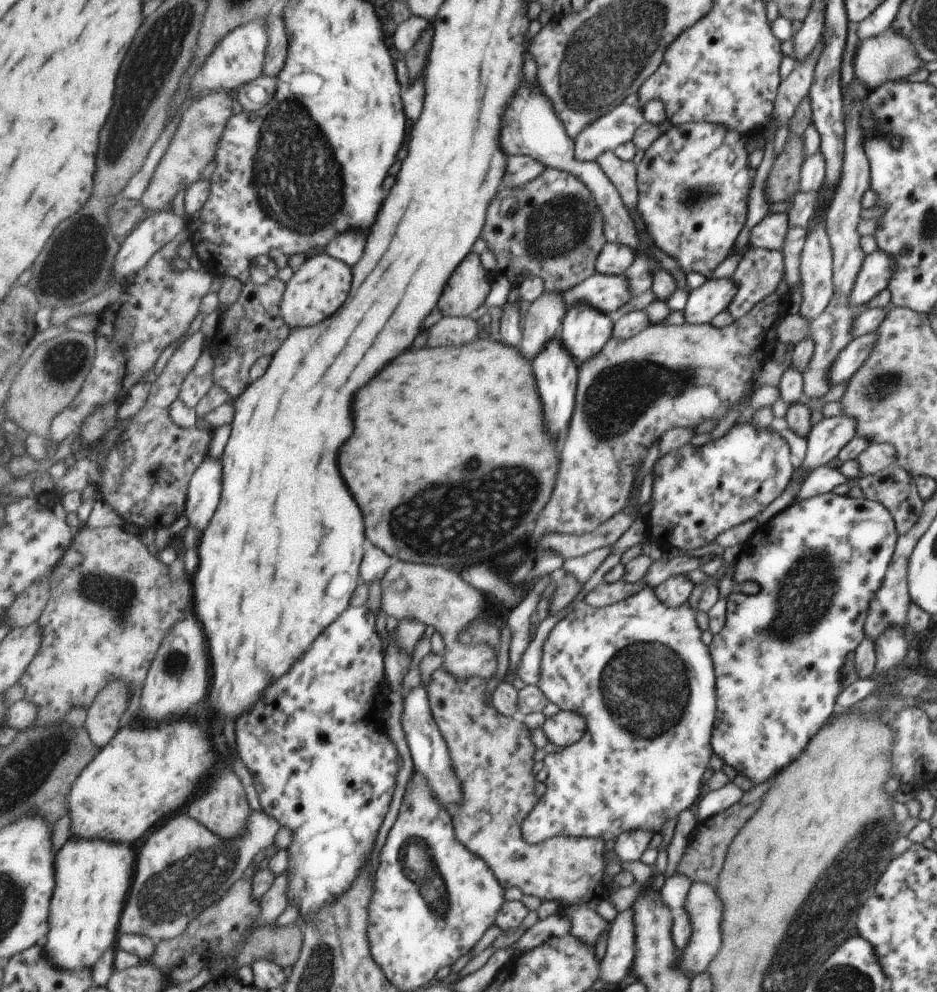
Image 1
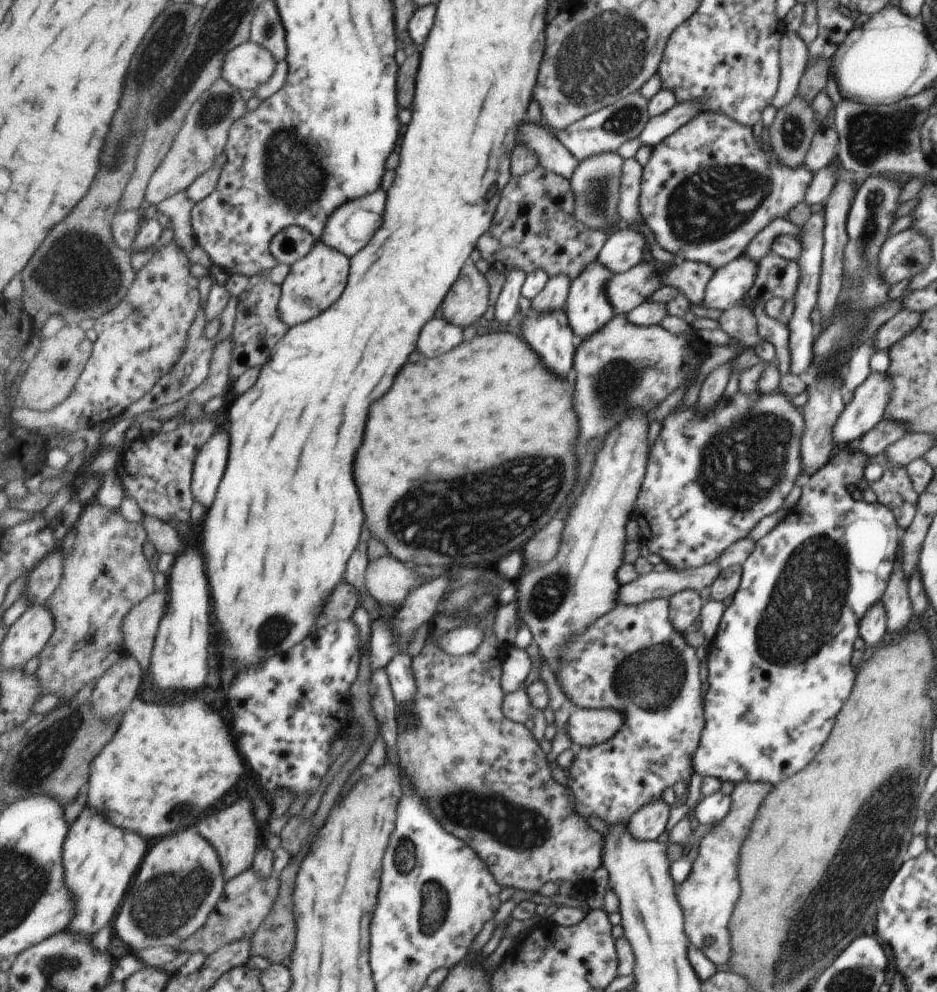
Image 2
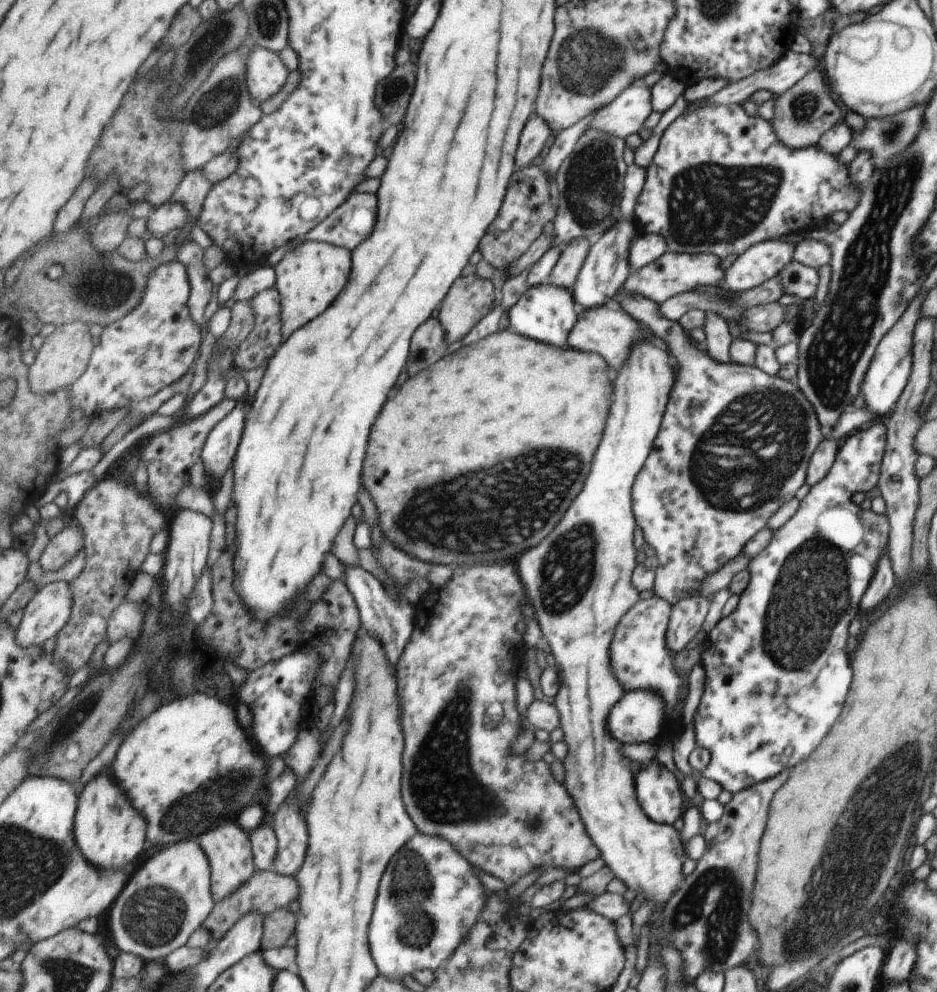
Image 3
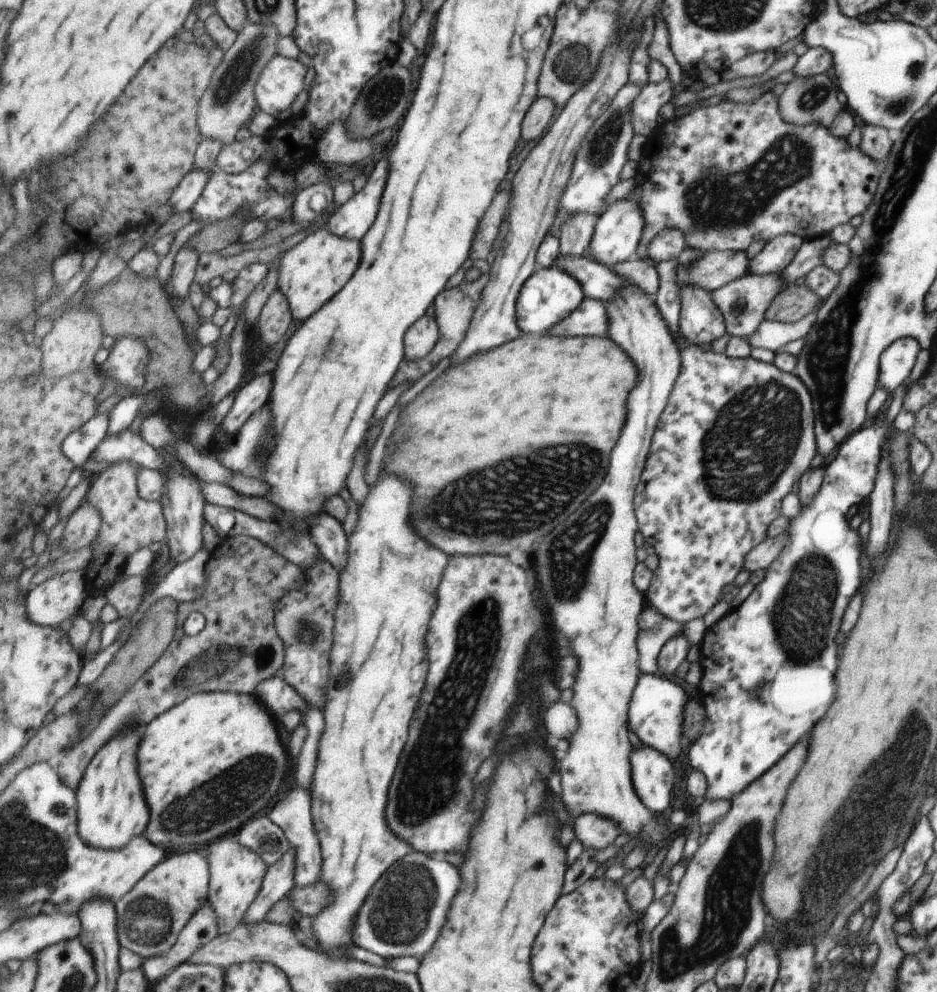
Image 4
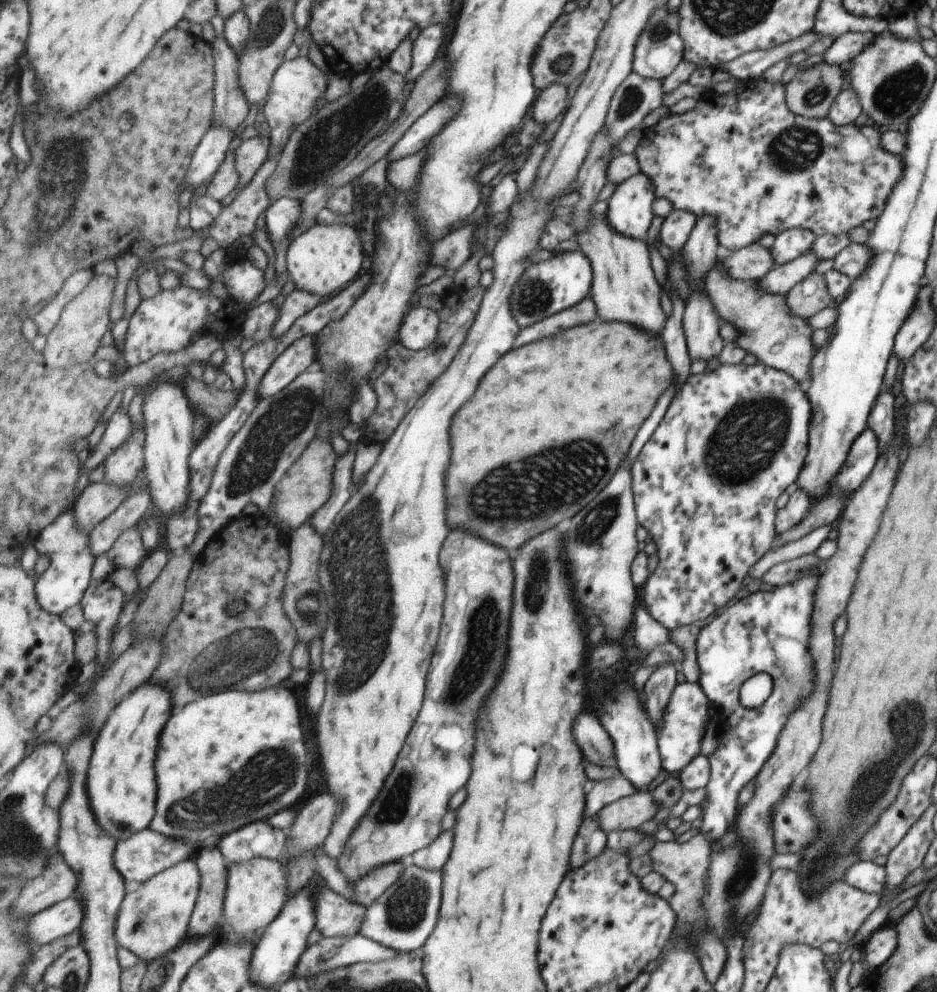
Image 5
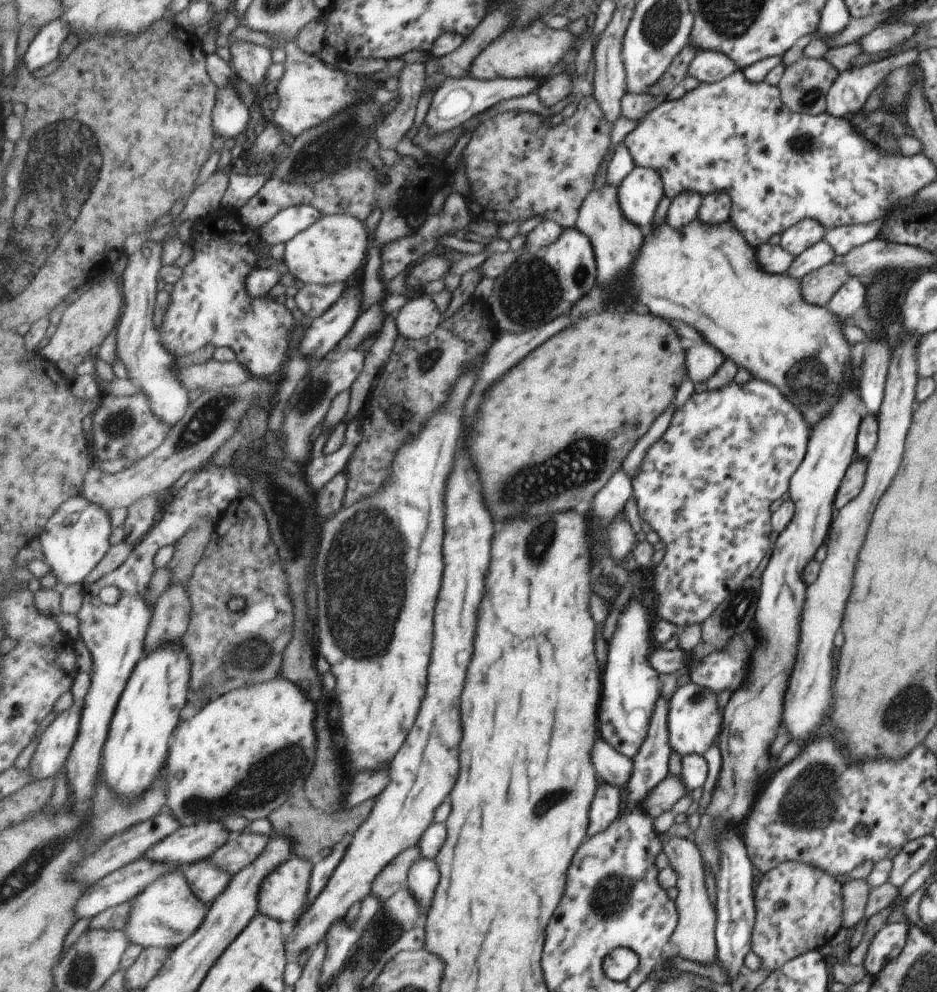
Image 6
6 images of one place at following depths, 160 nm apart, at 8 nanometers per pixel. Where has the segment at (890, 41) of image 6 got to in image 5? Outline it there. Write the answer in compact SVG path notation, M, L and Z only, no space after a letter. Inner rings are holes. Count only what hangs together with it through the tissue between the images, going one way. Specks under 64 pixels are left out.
M871 33L842 34L836 37L831 46L823 53L823 61L836 65L841 64L841 62L850 61L867 45L870 45L873 39L874 35Z

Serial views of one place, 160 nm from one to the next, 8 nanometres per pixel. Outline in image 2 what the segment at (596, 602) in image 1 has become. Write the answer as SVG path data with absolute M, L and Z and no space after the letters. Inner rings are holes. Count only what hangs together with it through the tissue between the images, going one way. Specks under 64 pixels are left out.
M713 563L681 573L662 566L654 568L650 573L637 576L630 583L620 586L620 604L634 605L653 599L670 599L674 594L686 590L699 594L705 586L710 586L720 570Z

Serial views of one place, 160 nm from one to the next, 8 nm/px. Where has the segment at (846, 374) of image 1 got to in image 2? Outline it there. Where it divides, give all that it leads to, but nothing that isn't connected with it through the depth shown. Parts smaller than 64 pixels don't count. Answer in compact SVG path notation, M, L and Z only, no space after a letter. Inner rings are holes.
M901 310L895 316L891 316L884 324L877 328L875 338L873 340L874 352L886 350L901 340L903 336L907 336L909 332L913 332L913 328L919 324L919 312L909 312L909 310Z

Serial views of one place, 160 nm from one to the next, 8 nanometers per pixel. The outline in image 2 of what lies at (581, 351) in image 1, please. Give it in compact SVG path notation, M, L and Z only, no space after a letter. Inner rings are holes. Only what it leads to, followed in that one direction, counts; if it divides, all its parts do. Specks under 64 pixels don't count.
M597 258L590 265L587 265L587 268L576 279L572 280L570 297L565 311L571 326L574 328L578 343L601 330L617 314L608 295L608 285L616 274Z

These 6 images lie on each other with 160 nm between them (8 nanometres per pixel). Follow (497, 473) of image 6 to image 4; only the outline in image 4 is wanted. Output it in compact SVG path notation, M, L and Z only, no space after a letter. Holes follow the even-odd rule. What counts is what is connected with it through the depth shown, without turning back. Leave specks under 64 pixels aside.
M522 334L514 341L509 341L497 349L487 353L478 354L469 364L460 365L461 368L451 366L447 368L439 380L431 388L419 396L409 410L405 412L393 444L389 448L387 466L395 466L403 478L415 478L419 482L419 498L415 498L415 526L419 526L419 532L423 538L431 538L435 546L439 546L443 552L451 556L455 554L489 554L505 555L519 550L531 550L533 544L549 532L553 532L561 522L565 522L575 510L583 506L583 502L602 485L607 478L612 461L612 453L618 445L626 414L627 394L638 384L638 370L635 362L631 362L629 356L621 348L615 348L617 342L611 338L561 338L551 334ZM503 466L503 474L481 474L487 470L497 472ZM527 512L531 512L531 528L527 528Z

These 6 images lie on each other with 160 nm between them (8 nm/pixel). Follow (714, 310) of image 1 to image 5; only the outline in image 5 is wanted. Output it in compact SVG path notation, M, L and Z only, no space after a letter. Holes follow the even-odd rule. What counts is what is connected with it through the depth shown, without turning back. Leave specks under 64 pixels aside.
M797 227L779 233L769 248L775 266L793 261L799 255L809 252L814 241L813 231L804 228Z

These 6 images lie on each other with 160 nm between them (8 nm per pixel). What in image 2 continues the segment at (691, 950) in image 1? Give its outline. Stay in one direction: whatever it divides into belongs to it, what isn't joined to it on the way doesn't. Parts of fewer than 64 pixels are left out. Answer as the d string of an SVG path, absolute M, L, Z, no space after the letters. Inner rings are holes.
M747 781L734 785L729 794L731 806L728 813L701 836L697 844L697 857L692 862L689 874L678 884L678 901L682 907L686 933L691 934L691 944L699 946L699 950L720 969L726 968L732 956L727 922L735 900L739 898L739 848L743 846L749 826L755 822L755 816L759 814L763 800L767 798L767 792L770 794L771 788L771 783Z

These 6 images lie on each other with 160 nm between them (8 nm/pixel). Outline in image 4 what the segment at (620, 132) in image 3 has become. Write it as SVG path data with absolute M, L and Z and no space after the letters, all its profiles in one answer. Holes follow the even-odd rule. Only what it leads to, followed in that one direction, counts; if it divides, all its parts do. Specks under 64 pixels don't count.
M670 77L658 83L649 83L641 89L639 96L630 103L632 129L635 135L647 136L657 127L657 112L672 96Z

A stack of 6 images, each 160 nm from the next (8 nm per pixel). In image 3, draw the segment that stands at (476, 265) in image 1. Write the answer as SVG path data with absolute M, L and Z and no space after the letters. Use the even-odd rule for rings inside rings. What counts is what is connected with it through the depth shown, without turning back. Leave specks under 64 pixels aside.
M463 276L445 298L439 318L445 328L446 343L465 338L489 312L495 302L495 286L490 279Z

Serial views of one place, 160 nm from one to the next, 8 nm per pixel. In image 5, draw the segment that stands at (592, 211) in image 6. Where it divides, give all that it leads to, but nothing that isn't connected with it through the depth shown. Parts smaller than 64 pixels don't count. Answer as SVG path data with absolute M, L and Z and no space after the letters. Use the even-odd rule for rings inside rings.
M607 212L605 217L595 217L582 233L577 236L579 249L585 253L594 267L594 282L592 286L593 298L595 302L599 302L599 316L607 322L607 320L619 320L619 322L637 322L643 324L645 330L651 330L653 334L659 334L665 316L659 308L659 286L653 278L653 266L651 266L650 247L644 239L629 238L627 235L619 234L618 230L612 227L608 221Z

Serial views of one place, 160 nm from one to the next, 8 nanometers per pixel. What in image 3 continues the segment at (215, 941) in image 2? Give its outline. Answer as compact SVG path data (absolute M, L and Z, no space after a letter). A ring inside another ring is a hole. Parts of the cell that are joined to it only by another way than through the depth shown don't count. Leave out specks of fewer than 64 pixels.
M257 871L250 881L247 881L237 893L228 899L216 903L211 918L207 918L205 928L212 934L212 938L220 940L231 930L231 927L244 915L251 911L259 911L265 918L276 909L287 908L293 900L300 898L300 880L297 876L279 874L277 871Z

